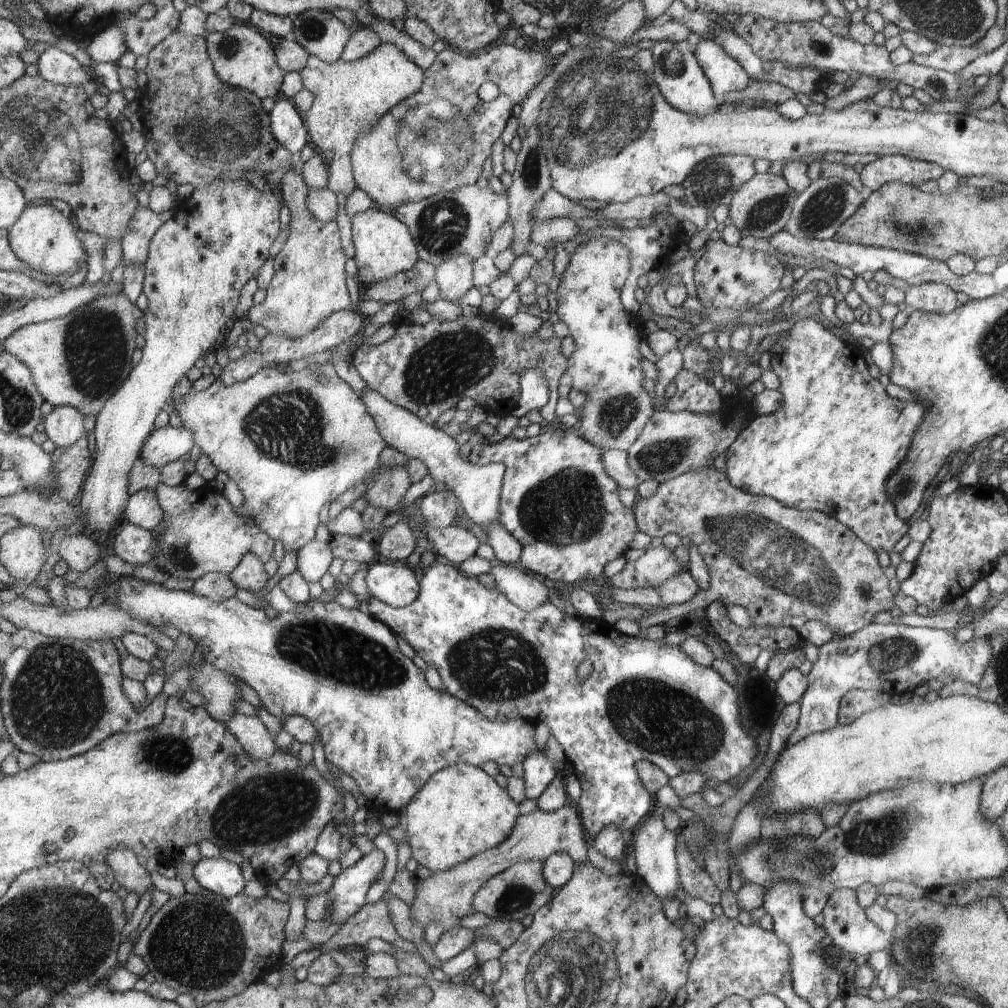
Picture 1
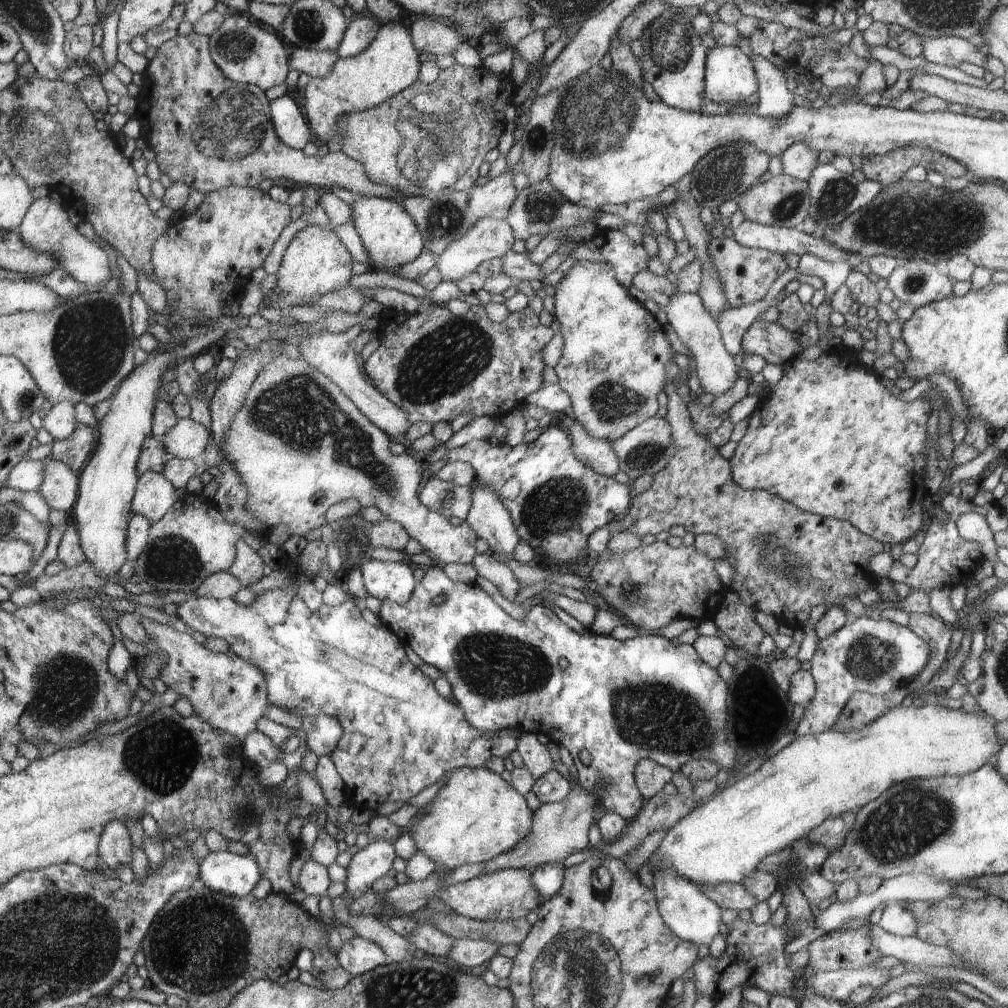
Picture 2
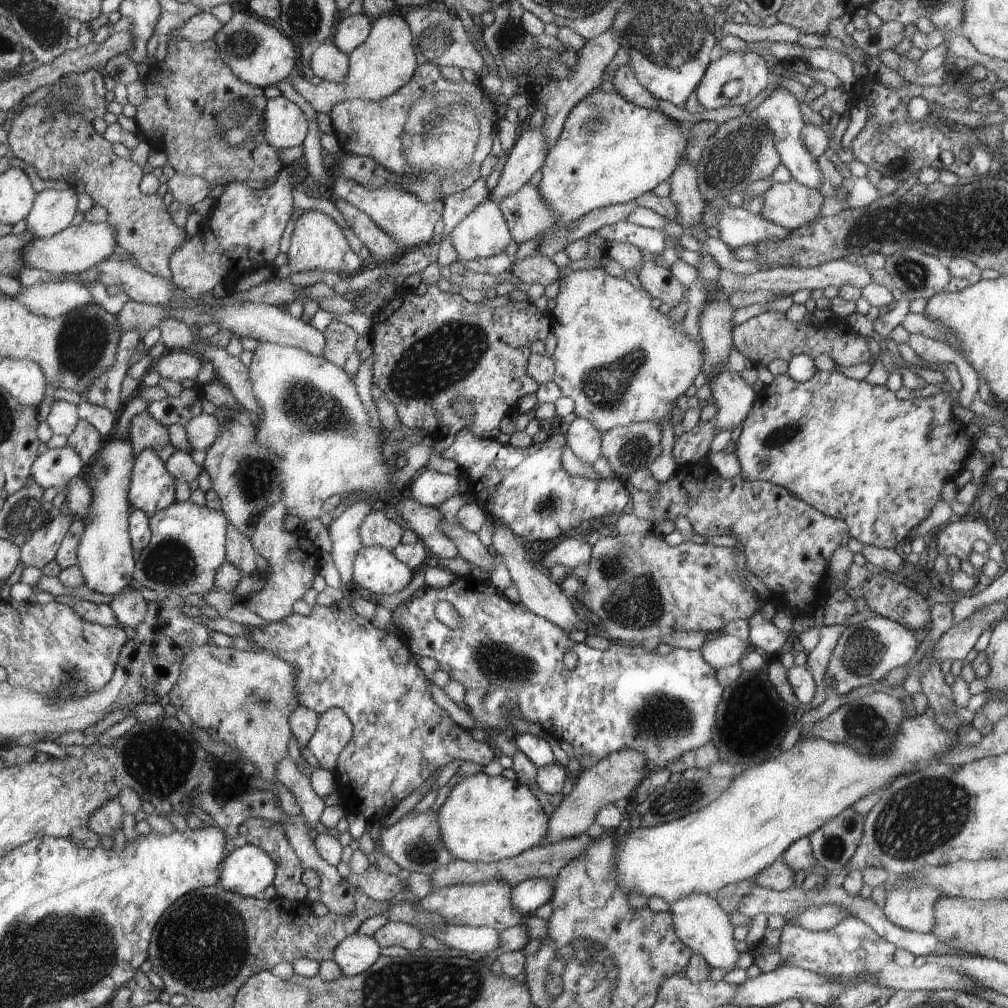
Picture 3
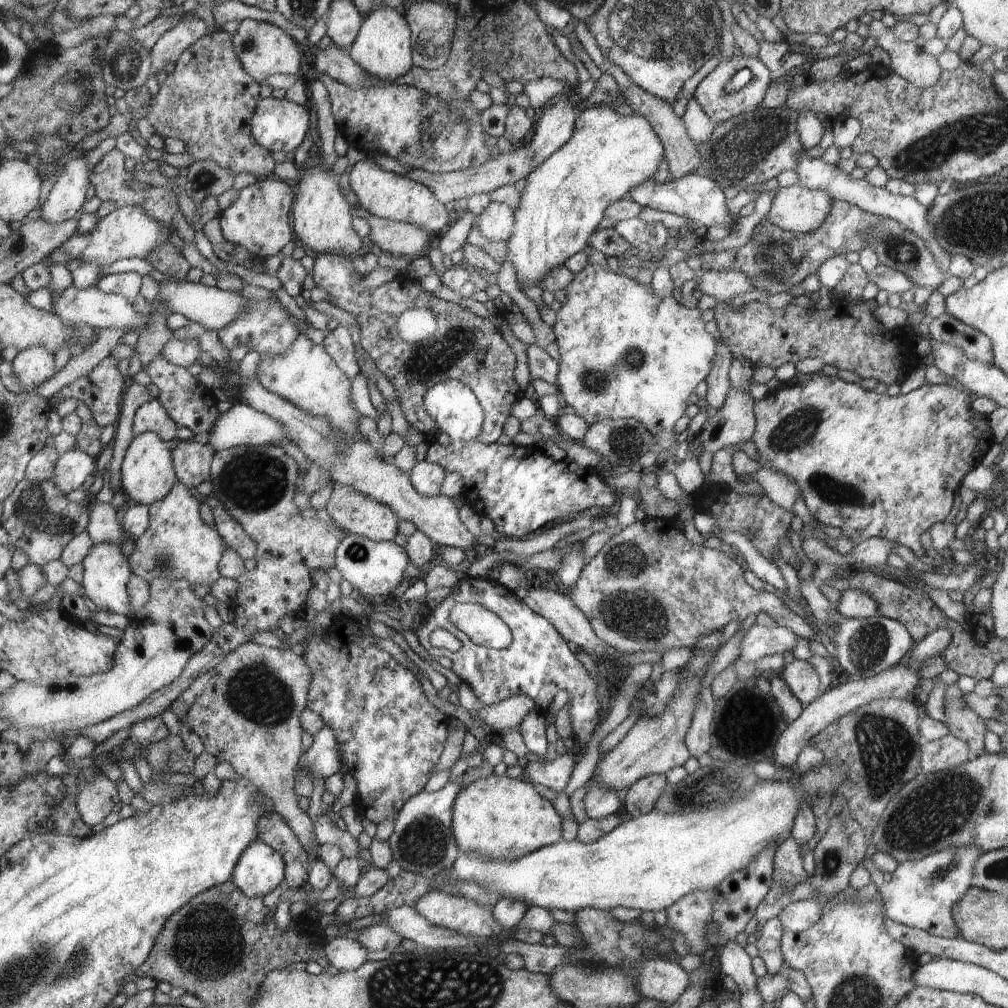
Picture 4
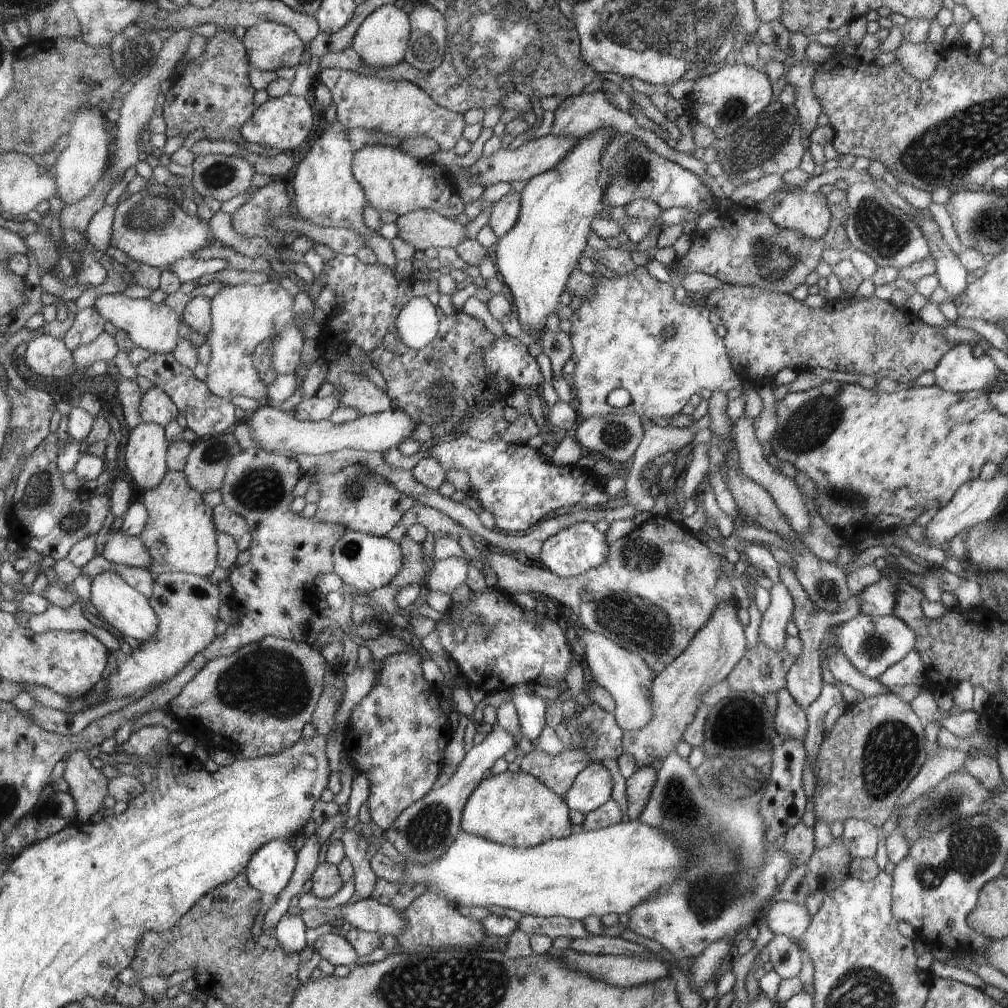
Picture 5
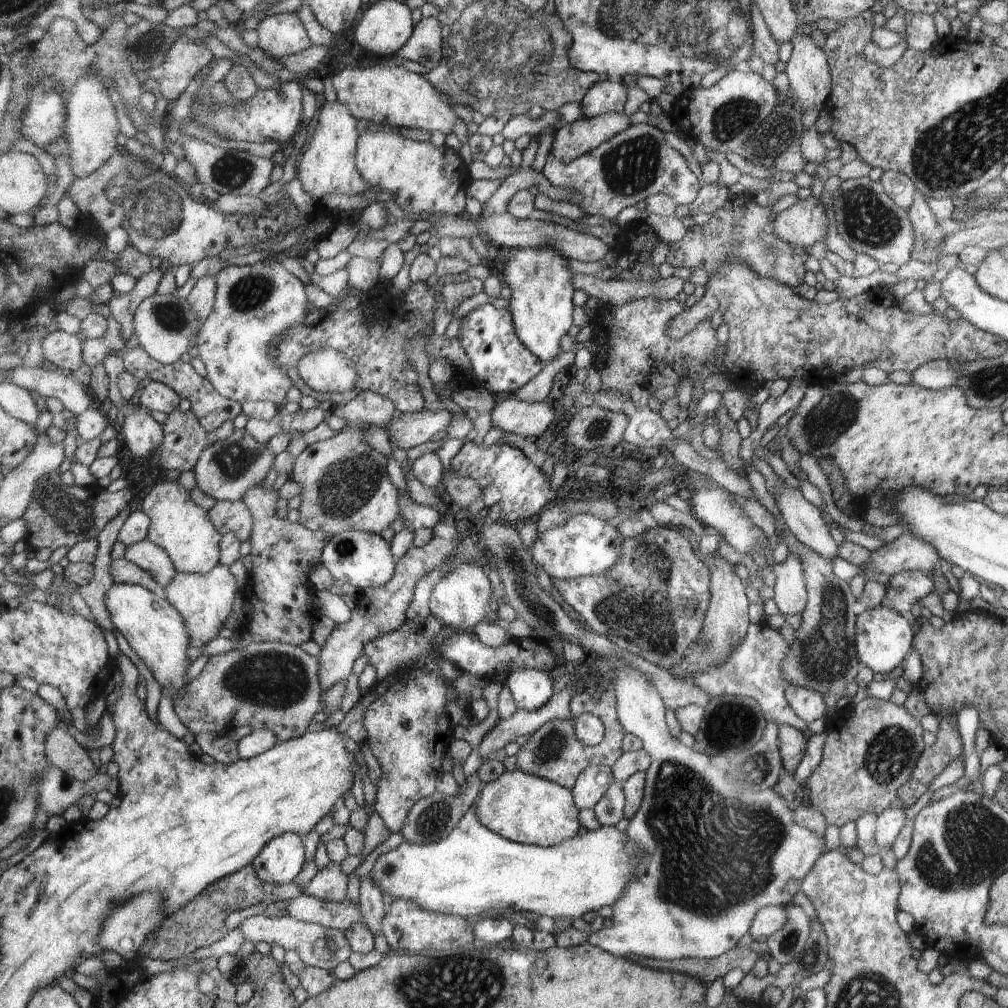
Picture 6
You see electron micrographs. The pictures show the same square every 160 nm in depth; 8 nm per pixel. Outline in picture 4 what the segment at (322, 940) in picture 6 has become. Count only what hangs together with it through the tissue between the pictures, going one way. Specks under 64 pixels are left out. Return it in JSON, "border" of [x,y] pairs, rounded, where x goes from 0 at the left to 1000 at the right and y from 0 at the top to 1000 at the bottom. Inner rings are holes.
{"border":[[[343,930],[325,931],[320,940],[327,957],[337,964],[354,962],[364,954],[363,947],[366,945],[355,933]]]}

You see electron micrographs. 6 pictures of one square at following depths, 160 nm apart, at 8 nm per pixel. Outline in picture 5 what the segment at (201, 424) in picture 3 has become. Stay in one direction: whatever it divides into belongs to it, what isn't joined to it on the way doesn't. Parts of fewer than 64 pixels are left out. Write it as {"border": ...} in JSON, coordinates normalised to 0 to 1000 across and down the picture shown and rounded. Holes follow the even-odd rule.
{"border":[[[260,399],[260,403],[240,418],[245,421],[250,435],[258,444],[269,449],[292,448],[292,450],[325,450],[339,444],[373,447],[380,449],[383,445],[395,443],[406,435],[415,421],[400,407],[389,404],[380,410],[359,412],[345,420],[329,420],[329,418],[299,418],[289,412],[289,408],[268,403]]]}

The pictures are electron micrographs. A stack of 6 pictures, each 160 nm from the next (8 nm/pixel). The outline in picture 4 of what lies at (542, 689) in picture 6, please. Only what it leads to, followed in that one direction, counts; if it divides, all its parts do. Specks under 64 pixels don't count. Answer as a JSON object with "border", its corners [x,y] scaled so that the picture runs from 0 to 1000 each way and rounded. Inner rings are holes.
{"border":[[[534,702],[524,706],[516,720],[516,729],[522,738],[522,743],[532,750],[542,750],[544,736],[542,731],[542,712],[543,710]]]}

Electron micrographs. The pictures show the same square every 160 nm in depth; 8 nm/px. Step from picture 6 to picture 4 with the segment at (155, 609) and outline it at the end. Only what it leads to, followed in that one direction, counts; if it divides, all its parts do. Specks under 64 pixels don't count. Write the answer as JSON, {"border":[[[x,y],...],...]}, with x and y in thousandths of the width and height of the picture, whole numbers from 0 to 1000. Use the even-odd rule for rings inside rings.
{"border":[[[107,538],[107,540],[94,540],[90,549],[83,554],[83,571],[81,575],[82,587],[92,603],[121,609],[127,614],[133,615],[131,607],[130,591],[127,588],[127,580],[130,574],[130,560],[127,554],[119,546],[119,542]]]}

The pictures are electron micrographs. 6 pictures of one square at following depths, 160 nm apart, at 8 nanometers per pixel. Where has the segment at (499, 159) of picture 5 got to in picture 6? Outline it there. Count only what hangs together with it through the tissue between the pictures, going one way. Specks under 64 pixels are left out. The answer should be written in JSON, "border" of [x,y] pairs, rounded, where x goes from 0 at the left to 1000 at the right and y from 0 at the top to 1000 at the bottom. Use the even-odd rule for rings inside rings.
{"border":[[[620,111],[601,112],[587,117],[575,116],[547,133],[544,138],[545,152],[557,162],[566,162],[625,124]]]}

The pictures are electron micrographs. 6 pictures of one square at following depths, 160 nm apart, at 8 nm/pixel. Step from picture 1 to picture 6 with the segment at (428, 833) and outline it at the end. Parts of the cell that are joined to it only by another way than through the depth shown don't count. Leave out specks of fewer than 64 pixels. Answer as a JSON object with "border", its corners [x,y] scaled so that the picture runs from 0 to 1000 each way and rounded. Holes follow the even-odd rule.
{"border":[[[514,762],[500,765],[492,774],[481,777],[472,796],[475,814],[492,827],[513,836],[550,839],[570,830],[575,823],[567,784]]]}

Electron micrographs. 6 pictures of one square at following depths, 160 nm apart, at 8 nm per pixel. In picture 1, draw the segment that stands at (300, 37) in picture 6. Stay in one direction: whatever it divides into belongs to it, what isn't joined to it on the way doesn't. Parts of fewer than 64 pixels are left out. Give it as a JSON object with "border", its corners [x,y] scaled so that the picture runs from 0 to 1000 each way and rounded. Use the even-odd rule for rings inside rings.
{"border":[[[238,22],[230,25],[224,32],[207,33],[204,36],[205,53],[220,81],[229,86],[244,88],[258,97],[275,97],[284,71],[278,67],[270,44],[250,27],[246,22]]]}

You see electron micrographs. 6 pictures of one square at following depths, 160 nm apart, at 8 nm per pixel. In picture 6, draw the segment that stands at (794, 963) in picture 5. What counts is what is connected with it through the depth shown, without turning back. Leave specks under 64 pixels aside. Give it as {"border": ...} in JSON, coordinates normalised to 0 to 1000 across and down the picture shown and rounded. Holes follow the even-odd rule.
{"border":[[[778,898],[781,905],[780,917],[761,933],[763,950],[768,950],[772,956],[781,957],[791,946],[798,942],[798,937],[804,927],[804,912],[796,901]]]}

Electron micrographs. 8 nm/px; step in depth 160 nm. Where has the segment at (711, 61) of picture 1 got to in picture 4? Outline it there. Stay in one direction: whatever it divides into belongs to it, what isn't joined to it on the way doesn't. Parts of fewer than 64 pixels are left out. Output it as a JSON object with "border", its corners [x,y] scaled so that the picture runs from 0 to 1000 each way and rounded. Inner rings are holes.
{"border":[[[725,56],[721,60],[716,61],[706,71],[698,76],[690,89],[688,89],[688,97],[692,100],[692,103],[698,108],[704,119],[712,123],[721,120],[723,117],[732,115],[734,112],[745,111],[747,108],[750,108],[759,96],[766,79],[768,79],[767,73],[751,56]],[[735,67],[743,67],[745,69],[745,79],[732,91],[720,93],[718,91],[718,83]]]}

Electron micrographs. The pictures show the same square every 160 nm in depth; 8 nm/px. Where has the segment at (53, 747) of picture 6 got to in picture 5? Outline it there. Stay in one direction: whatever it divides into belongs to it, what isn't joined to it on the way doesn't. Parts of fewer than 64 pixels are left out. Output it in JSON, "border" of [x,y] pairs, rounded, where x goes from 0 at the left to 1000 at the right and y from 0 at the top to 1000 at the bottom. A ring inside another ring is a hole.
{"border":[[[71,745],[65,755],[63,772],[75,801],[77,816],[87,816],[90,810],[99,807],[107,789],[108,773],[93,761],[83,745]]]}

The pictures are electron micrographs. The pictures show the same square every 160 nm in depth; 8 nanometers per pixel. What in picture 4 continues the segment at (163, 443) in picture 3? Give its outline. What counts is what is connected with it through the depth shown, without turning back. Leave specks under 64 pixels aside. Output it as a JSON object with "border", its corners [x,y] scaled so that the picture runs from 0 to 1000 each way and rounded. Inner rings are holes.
{"border":[[[151,396],[135,407],[132,415],[132,432],[154,429],[163,438],[175,435],[179,424],[167,413],[157,396]]]}

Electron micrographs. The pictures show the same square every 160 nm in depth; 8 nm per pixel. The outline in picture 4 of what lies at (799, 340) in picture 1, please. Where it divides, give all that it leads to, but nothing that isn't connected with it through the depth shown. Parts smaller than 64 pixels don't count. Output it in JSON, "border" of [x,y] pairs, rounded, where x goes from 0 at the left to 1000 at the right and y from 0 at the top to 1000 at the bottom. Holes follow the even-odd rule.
{"border":[[[806,370],[799,378],[788,381],[777,380],[773,386],[761,389],[758,395],[751,396],[747,406],[749,409],[749,426],[744,437],[744,447],[755,462],[761,462],[769,467],[776,467],[791,479],[797,494],[797,503],[801,503],[806,513],[815,520],[833,524],[835,532],[843,534],[848,540],[852,540],[863,534],[877,534],[884,538],[899,542],[913,555],[919,552],[915,543],[913,532],[919,526],[923,526],[926,520],[938,518],[946,502],[947,487],[954,482],[957,472],[963,468],[975,454],[977,448],[986,438],[984,425],[980,415],[969,412],[963,401],[968,393],[962,389],[955,389],[942,382],[917,381],[911,387],[902,391],[882,393],[879,390],[869,391],[867,388],[857,387],[852,381],[842,380],[830,373],[817,373],[813,370]]]}

